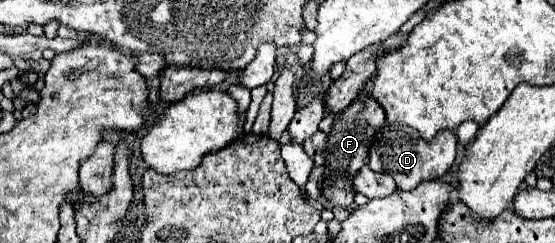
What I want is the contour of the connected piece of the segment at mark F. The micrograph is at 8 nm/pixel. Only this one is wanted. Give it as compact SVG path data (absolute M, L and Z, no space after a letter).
M358 96L344 112L338 114L338 118L332 124L332 130L328 134L328 146L322 152L324 156L324 186L322 186L322 196L332 202L334 206L348 208L354 198L354 176L362 166L368 164L370 148L376 140L376 132L386 124L386 114L384 108L374 100L374 96Z

